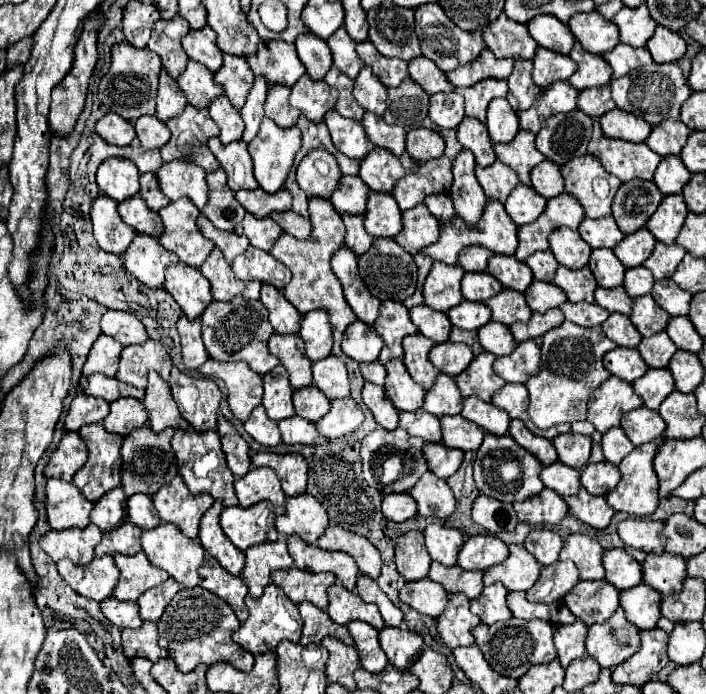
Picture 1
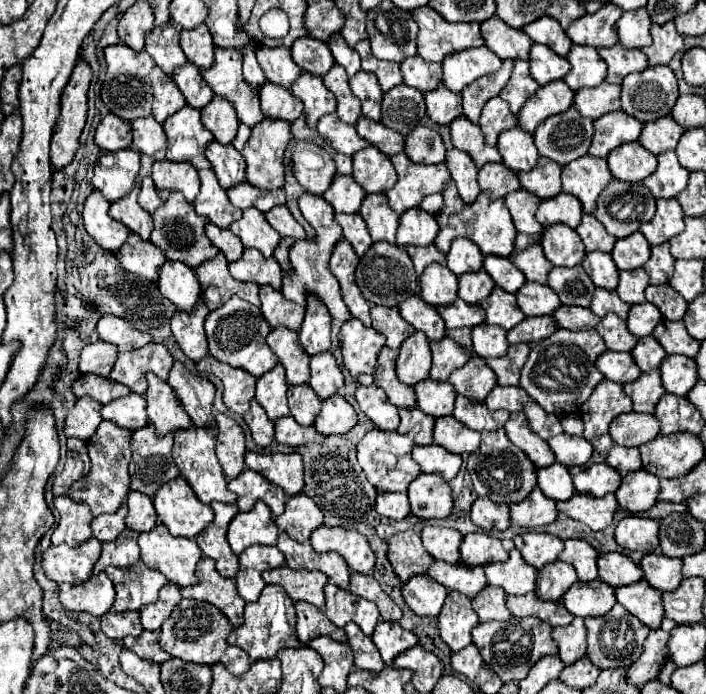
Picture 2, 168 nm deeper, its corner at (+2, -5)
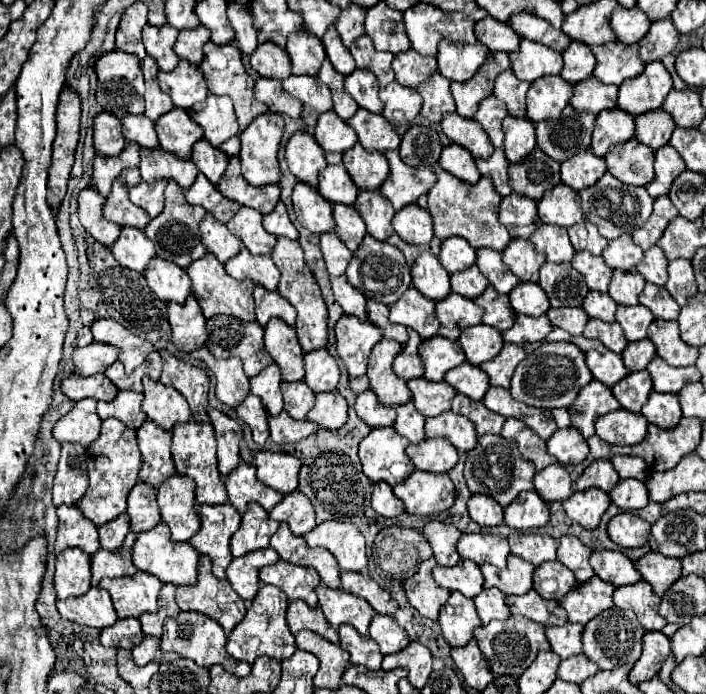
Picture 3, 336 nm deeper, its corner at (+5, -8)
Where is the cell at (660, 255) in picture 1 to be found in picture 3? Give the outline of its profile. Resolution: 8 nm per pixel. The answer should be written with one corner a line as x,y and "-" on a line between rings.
652,246
650,250
644,252
644,260
636,266
636,270
644,276
646,282
656,284
656,286
664,286
668,280
666,266
668,266
668,260
666,260
664,252
658,246

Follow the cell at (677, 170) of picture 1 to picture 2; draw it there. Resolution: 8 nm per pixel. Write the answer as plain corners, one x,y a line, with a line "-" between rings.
665,151
657,155
657,159
659,159
659,165
655,173
651,173
643,183
651,189
655,199
677,197
687,187
689,171
679,165
675,151

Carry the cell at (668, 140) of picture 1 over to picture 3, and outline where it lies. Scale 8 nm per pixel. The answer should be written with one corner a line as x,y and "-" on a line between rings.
660,108
660,110
646,112
642,116
636,116
634,138
644,146
652,146
652,150
658,150
668,144
674,128
676,124
672,116

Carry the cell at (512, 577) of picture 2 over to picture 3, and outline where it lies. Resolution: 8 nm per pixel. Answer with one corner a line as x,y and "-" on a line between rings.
510,554
504,570
492,564
482,564
480,570
484,574
484,588
496,586
502,594
526,594
532,588
534,566
520,556

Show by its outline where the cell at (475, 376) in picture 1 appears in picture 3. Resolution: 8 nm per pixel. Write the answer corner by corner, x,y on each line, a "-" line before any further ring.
468,362
460,364
458,368
452,368
452,370
444,376
444,380
446,380
448,384
452,384
458,392
466,394
466,396
468,396
470,400
474,400
474,402
482,400
484,394
486,394
486,390
490,388
488,374
486,374
484,370
480,370
478,366
468,364

